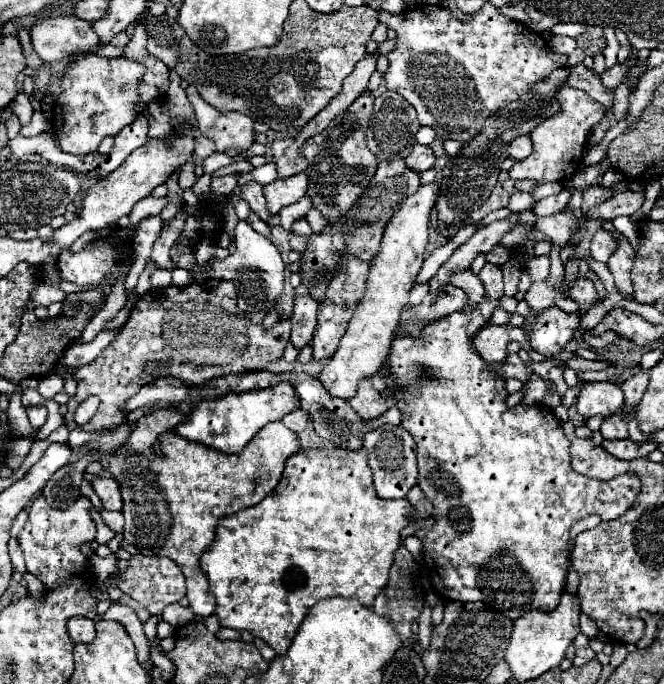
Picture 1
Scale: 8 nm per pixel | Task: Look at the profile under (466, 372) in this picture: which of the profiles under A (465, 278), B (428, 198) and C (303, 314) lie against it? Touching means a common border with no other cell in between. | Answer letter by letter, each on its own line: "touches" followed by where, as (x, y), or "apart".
A: touches (484, 290)
B: touches (390, 347)
C: apart

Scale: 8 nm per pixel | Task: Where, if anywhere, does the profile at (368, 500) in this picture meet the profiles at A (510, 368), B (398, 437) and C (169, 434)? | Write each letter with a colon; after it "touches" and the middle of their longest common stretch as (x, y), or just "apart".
A: apart
B: touches (371, 479)
C: touches (232, 513)

